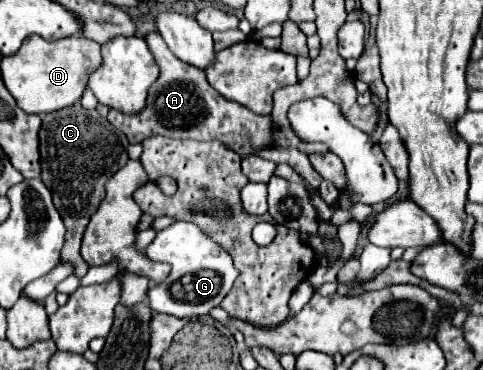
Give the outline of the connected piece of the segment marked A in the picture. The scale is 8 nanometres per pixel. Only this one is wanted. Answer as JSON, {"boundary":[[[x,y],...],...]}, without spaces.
{"boundary":[[[159,33],[147,35],[147,45],[155,55],[155,61],[161,69],[159,79],[153,83],[147,107],[137,115],[123,115],[115,109],[109,111],[109,121],[119,131],[123,131],[129,143],[141,143],[151,135],[163,135],[171,139],[193,139],[193,141],[221,141],[231,151],[247,157],[259,149],[267,149],[273,141],[271,117],[257,115],[249,111],[245,105],[235,103],[219,95],[205,79],[205,73],[193,65],[179,61],[171,49],[167,49],[165,41]]]}

